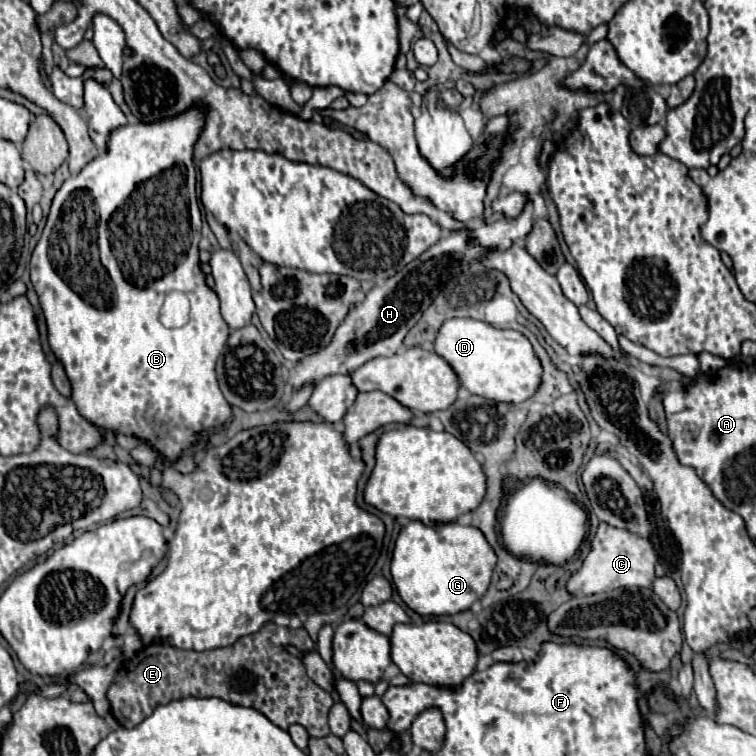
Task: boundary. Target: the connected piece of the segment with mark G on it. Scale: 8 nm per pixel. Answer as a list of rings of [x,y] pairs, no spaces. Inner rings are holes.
[[[410,521],[398,533],[390,573],[400,599],[418,615],[456,615],[486,593],[494,565],[496,555],[480,529],[458,523],[426,527]],[[484,571],[490,571],[488,577]]]

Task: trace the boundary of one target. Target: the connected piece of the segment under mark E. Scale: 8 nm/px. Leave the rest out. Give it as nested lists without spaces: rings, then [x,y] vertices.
[[[268,623],[256,635],[246,635],[232,647],[222,647],[220,651],[198,653],[180,651],[172,645],[148,645],[120,665],[108,689],[110,713],[122,727],[136,727],[156,705],[184,697],[218,697],[232,705],[260,711],[284,731],[298,723],[310,737],[326,737],[330,735],[328,711],[334,705],[334,697],[306,675],[302,659],[288,651],[290,645],[300,651],[314,651],[306,629],[280,627],[276,623]]]

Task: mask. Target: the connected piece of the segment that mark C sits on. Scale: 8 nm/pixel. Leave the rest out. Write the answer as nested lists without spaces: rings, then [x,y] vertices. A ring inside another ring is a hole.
[[[600,523],[598,531],[590,543],[590,553],[582,561],[582,565],[570,575],[566,583],[566,591],[576,595],[596,595],[614,591],[620,587],[650,587],[656,579],[654,565],[656,565],[656,553],[648,539],[640,537],[638,533],[632,533],[628,529],[618,529],[608,523]]]

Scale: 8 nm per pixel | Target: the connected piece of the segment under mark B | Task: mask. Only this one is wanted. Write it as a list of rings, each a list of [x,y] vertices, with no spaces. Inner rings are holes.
[[[192,109],[186,111],[184,115],[178,115],[176,119],[164,119],[164,123],[150,123],[150,125],[128,123],[114,129],[108,137],[106,151],[100,153],[96,159],[92,159],[78,175],[66,179],[64,185],[54,195],[46,227],[30,259],[30,277],[44,311],[50,349],[66,369],[66,375],[72,385],[72,399],[78,405],[80,413],[96,427],[110,429],[114,433],[124,433],[124,435],[138,435],[168,459],[176,459],[182,449],[196,443],[196,435],[202,429],[220,427],[230,417],[230,405],[222,397],[216,379],[216,361],[220,351],[224,349],[230,329],[220,317],[218,297],[212,289],[208,289],[198,261],[202,219],[196,203],[198,199],[196,199],[196,173],[192,161],[192,147],[202,131],[202,125],[204,125],[204,109]],[[80,189],[84,189],[92,197],[92,203],[98,211],[98,225],[80,225]]]

